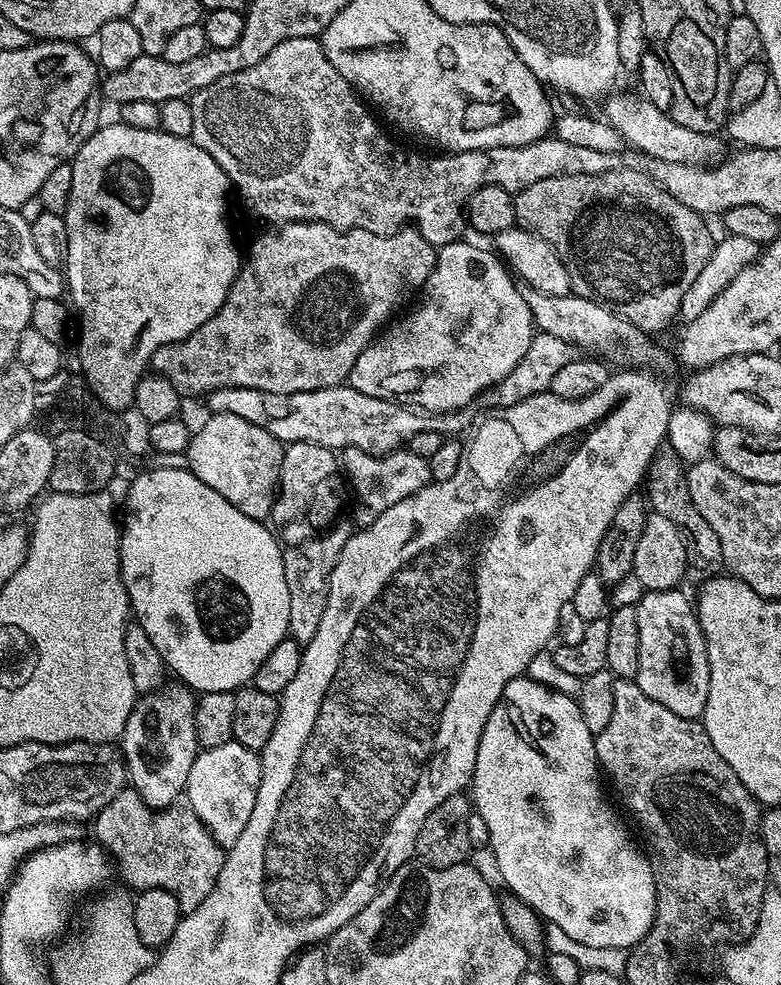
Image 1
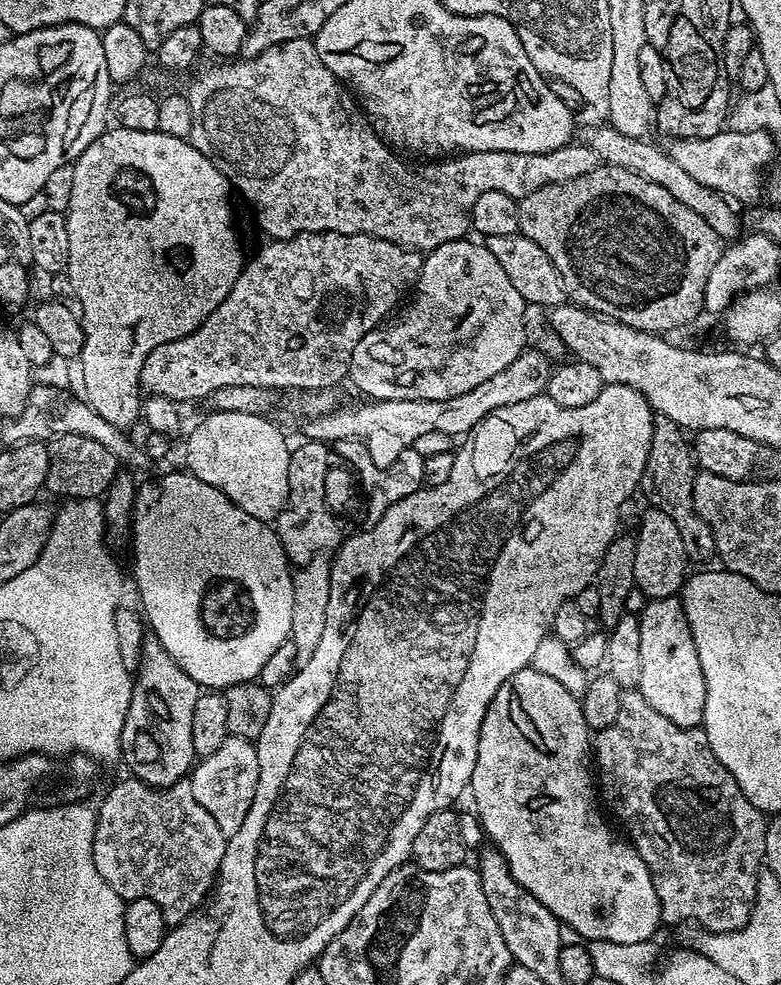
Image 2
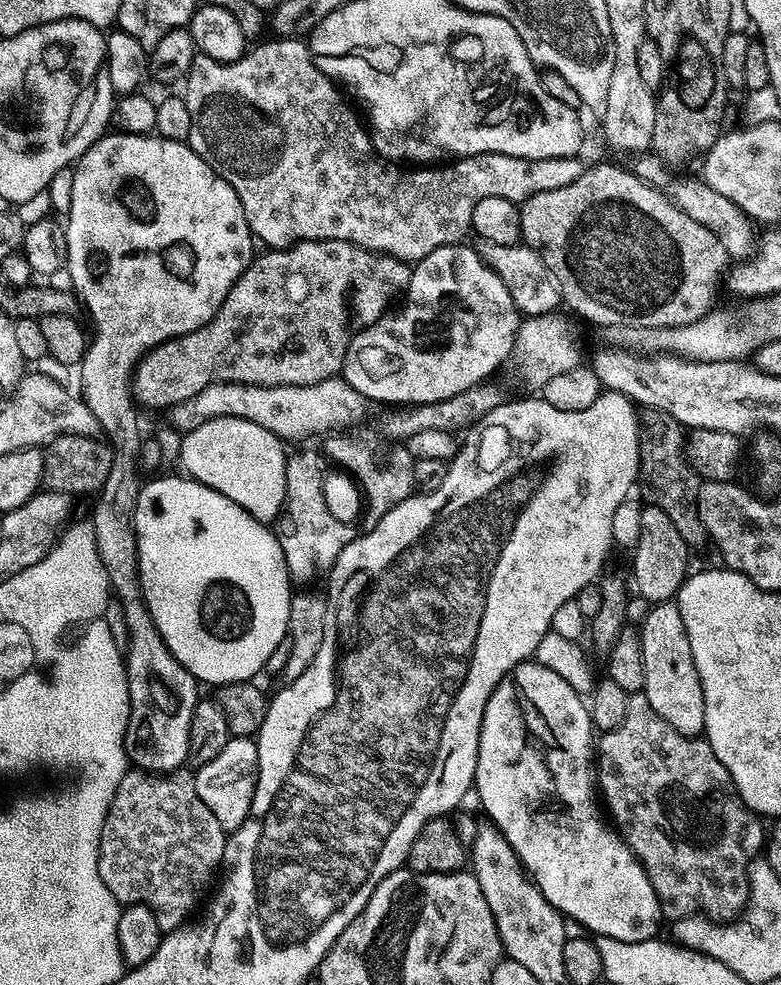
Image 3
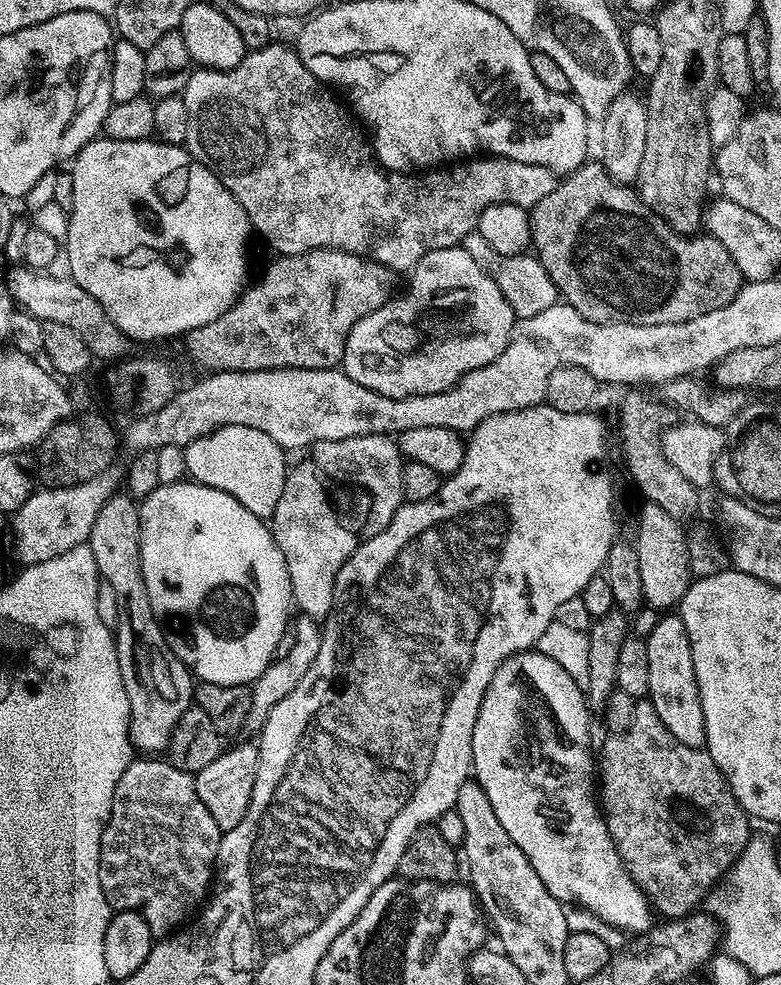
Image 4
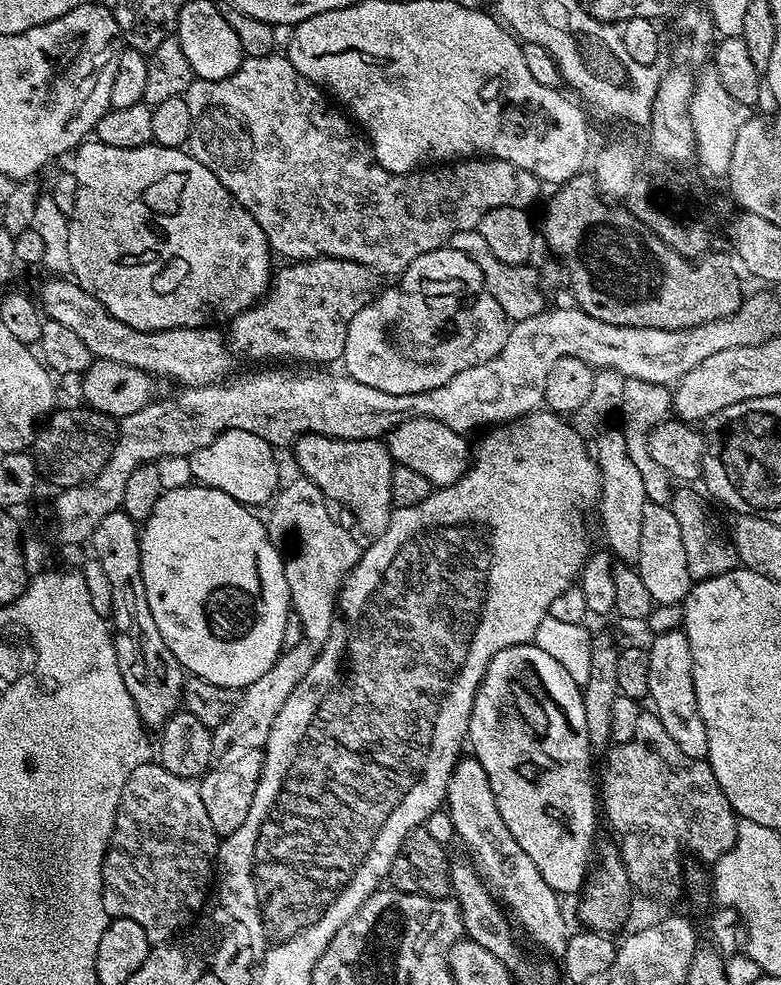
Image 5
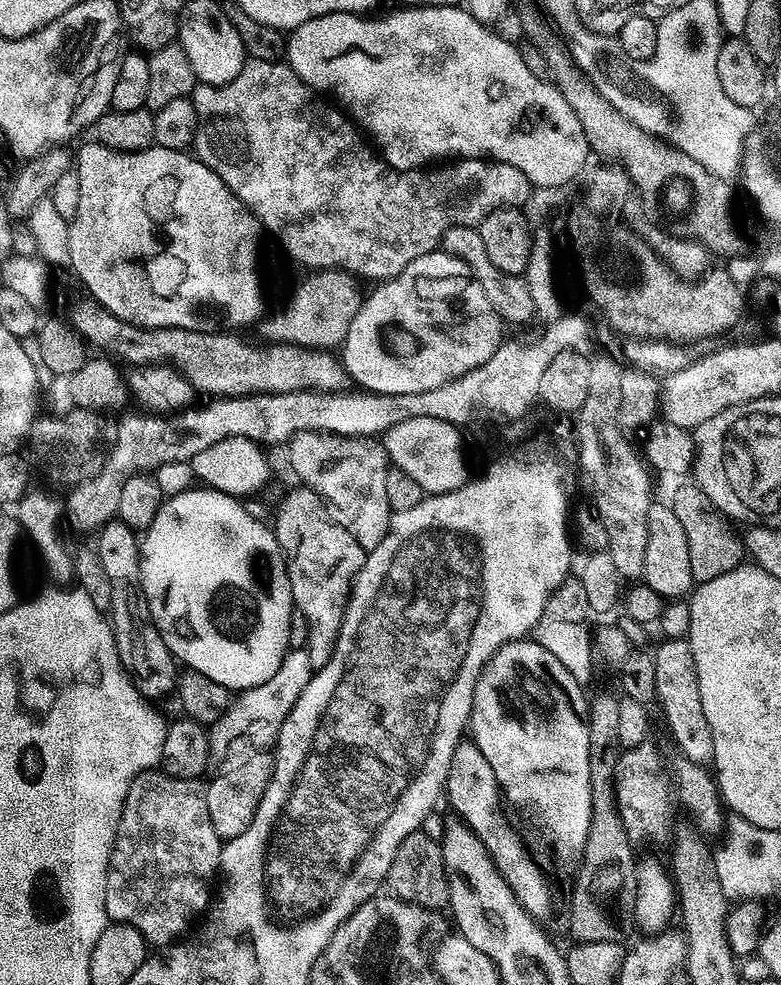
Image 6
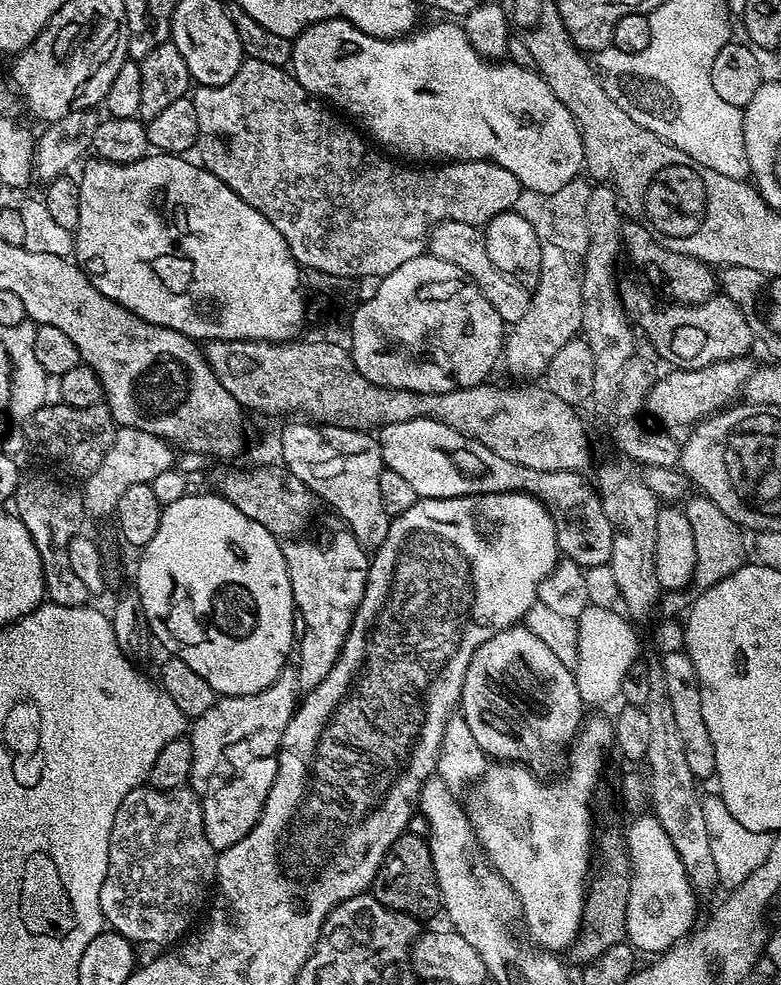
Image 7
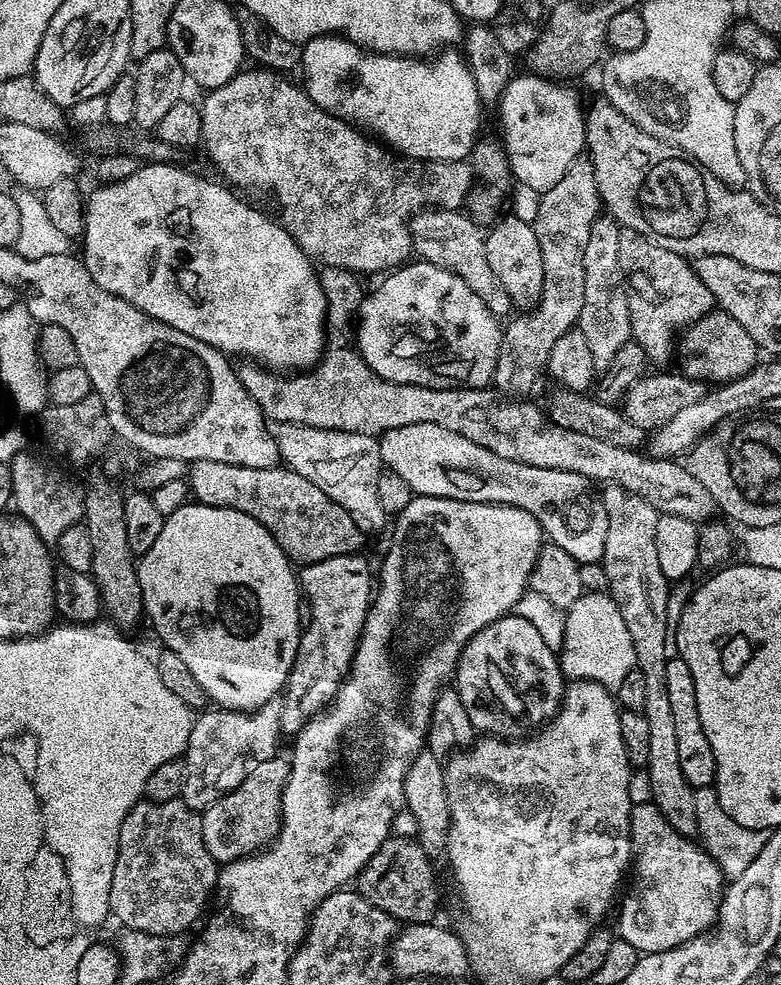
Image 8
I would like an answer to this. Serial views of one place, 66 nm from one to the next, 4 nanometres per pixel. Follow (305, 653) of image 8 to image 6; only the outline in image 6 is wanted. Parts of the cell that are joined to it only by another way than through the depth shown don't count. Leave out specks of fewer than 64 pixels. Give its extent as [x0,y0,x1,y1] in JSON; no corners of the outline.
[274,486,366,669]

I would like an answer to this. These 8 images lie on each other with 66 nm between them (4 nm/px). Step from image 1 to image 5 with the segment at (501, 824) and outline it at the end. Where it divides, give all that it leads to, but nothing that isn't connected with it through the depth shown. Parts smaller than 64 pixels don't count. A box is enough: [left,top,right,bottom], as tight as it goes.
[468,642,598,894]

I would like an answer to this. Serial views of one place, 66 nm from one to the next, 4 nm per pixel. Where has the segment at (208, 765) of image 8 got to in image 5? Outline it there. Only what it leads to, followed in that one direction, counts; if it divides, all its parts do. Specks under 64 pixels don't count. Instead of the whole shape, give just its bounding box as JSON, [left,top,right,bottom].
[212,642,314,765]

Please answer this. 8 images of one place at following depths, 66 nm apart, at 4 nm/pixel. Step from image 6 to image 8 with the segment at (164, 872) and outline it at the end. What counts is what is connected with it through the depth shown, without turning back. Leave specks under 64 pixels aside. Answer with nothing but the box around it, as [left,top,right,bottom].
[108,798,218,936]

